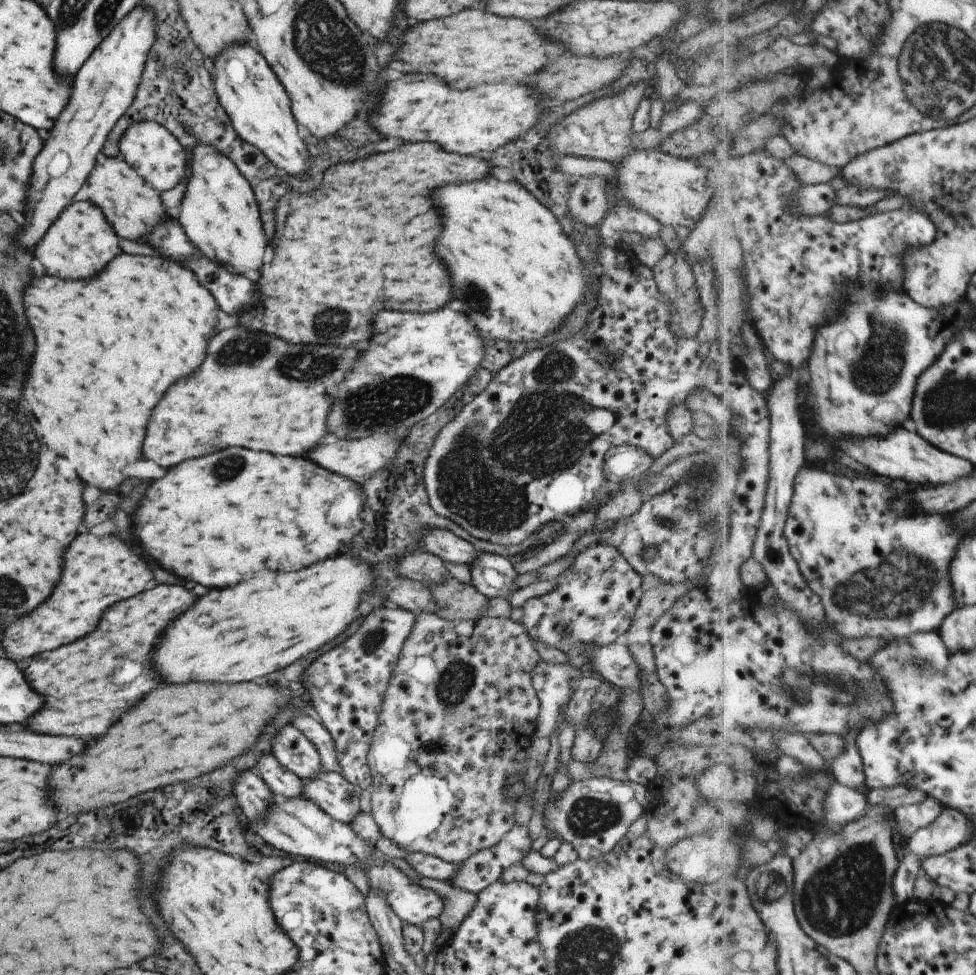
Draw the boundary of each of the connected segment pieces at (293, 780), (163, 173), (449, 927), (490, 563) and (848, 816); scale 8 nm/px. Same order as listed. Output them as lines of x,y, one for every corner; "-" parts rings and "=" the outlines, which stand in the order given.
262,754
254,769
277,798
290,800
302,794
302,779
280,766
272,754
=
144,120
132,123
132,126
122,134
118,148
120,156
136,170
136,174
160,193
174,188
186,174
188,156
184,148
167,128
157,122
=
421,875
418,878
410,878
410,882
420,886
420,888
432,890
442,898
444,908
442,908
442,914
440,914
439,919
442,922
442,928
446,932
458,930
460,924
472,912
478,898
477,894
472,894
468,890
456,888
456,886
450,886
447,882
422,877
=
478,552
474,564
470,564
472,586
489,599
507,597
516,590
514,562
490,552
=
842,783
834,784
834,788
826,796
826,818
832,824
832,828
839,828
842,824
864,817
871,806
868,800
870,792
870,786
866,792
862,792

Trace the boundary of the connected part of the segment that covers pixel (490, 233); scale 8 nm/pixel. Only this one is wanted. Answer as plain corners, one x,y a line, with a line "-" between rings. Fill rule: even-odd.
490,176
490,178
484,178
484,180
478,180
478,182
462,182
462,184
448,184
440,190
436,190
436,202
440,206
440,212
444,208
444,232
440,234
440,242
438,242
438,252
440,252
440,258
444,258
450,274
454,270
454,296
456,300
450,303
450,306
457,311
462,312
464,316
472,319
472,322
476,322
480,332
492,339
500,338
502,340
508,340
508,342
525,342
529,343
530,340
538,341
552,332
558,330
558,326
564,322
566,314
570,314
581,301
590,297
589,284
586,282
586,272
581,270
581,260
576,246
572,244
572,240
564,234
560,222
556,220
556,214
552,214
544,204
540,204
540,201
536,200
526,188
522,188
520,184
516,182
500,182
498,178

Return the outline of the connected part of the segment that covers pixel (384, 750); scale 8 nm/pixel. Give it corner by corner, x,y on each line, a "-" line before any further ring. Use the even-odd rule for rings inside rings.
420,612
420,614
416,614
416,622
414,622
414,628
412,628
412,632
410,632
410,636
408,636
408,638
406,638
406,640
404,640
404,643
403,643
403,644
402,644
402,650
400,650
400,656
398,656
398,662
396,662
396,666
395,666
395,667
394,667
394,668
393,668
393,672
392,672
392,674
391,674
391,678
390,678
390,682
388,682
388,686
386,686
386,688
385,688
385,690
384,690
384,698
382,698
382,703
381,703
381,704
380,704
380,716
378,716
378,724
377,724
377,726
376,726
376,730
375,730
375,732
374,732
374,734
373,734
373,741
372,741
372,742
371,742
371,744
370,744
370,750
369,750
369,755
368,755
368,758
367,758
367,762
368,762
368,763
369,763
369,767
370,767
370,770
371,770
371,773
372,773
372,782
371,782
371,786
370,786
370,791
371,791
371,815
372,815
372,818
374,818
374,820
375,820
375,821
376,821
376,824
378,824
378,826
379,826
379,827
380,827
380,830
381,830
381,833
382,833
382,834
384,834
384,836
386,836
386,838
387,838
387,839
388,839
388,840
392,840
392,841
394,841
394,842
395,842
395,843
396,843
396,844
397,844
397,845
398,845
398,846
399,846
399,847
400,847
400,848
401,848
401,849
404,849
404,850
405,850
405,852
424,852
424,854
432,854
432,855
434,855
434,856
437,856
437,857
438,857
438,858
441,858
441,859
442,859
442,860
445,860
445,861
446,861
446,862
450,862
450,864
459,864
459,863
461,863
461,862
464,862
464,860
468,860
468,858
470,858
470,857
471,857
471,856
472,856
472,854
476,854
476,852
479,852
479,851
480,851
480,850
482,850
482,849
484,849
484,848
490,848
490,847
491,847
491,846
494,846
494,845
495,845
495,844
498,844
498,843
499,843
499,842
500,842
500,841
501,841
501,840
502,840
502,839
503,839
503,838
504,838
504,836
506,836
506,834
508,834
508,832
510,832
510,830
512,830
512,828
514,828
514,825
515,825
515,824
516,824
516,822
515,822
515,820
514,820
514,810
515,810
515,809
514,809
514,805
515,805
515,804
514,804
514,800
512,800
512,798
508,798
508,796
509,796
509,795
511,795
511,794
510,794
510,783
509,783
509,794
506,794
506,790
504,790
504,788
506,788
506,782
508,782
508,780
510,780
510,778
514,778
514,776
525,776
525,773
526,773
526,770
527,770
527,768
528,768
528,760
530,760
530,757
531,757
531,756
532,756
532,742
533,742
533,740
534,740
534,736
535,736
535,728
536,728
536,725
537,725
537,720
538,720
538,715
539,715
539,712
540,712
540,700
538,700
538,694
536,694
536,690
534,690
534,686
532,686
532,670
534,670
534,666
536,666
536,664
538,664
538,662
540,662
540,661
541,661
541,659
540,659
540,655
539,655
539,654
538,654
538,652
536,652
536,649
535,649
535,648
534,648
534,647
533,647
533,646
532,646
532,641
531,641
531,640
530,640
530,637
529,637
529,636
528,636
528,633
527,633
527,632
526,632
526,628
524,628
524,625
523,625
523,624
522,624
522,623
521,623
521,621
520,621
520,619
518,619
518,617
513,617
513,618
506,618
506,617
487,617
487,618
484,618
484,617
481,617
481,618
475,618
475,617
474,617
474,618
473,618
473,619
466,619
466,620
464,620
464,619
462,619
462,620
461,620
461,621
460,621
460,620
456,620
456,621
450,621
450,620
446,620
446,619
445,619
445,618
442,618
442,617
441,617
441,616
438,616
438,615
437,615
437,614
436,614
436,613
432,613
432,612

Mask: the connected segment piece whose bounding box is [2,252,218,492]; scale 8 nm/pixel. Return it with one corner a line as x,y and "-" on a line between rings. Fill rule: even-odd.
120,254
120,258
112,260
112,266
108,266
108,270
104,270
104,274
98,274
92,280
72,280
72,282
64,282
60,278
50,278
50,276
42,276
36,282
32,282
32,286
28,286
28,290
24,292
24,310
28,314
28,320
32,324
32,332
36,336
38,342
38,350
32,358
32,374
28,376
26,388
24,388
24,397
19,401
2,400
6,402
10,408
22,406
23,413
32,413
32,416
40,422
42,428
46,428
46,434
42,436
44,440
44,450
56,454
62,462
62,466
66,466
66,470
58,470
58,474
62,474
62,478
72,474
72,470
80,476
82,486
96,486
102,492
112,492
116,490
122,482
124,482
124,474
122,468
126,464
134,464
136,458
142,458
142,442
144,442
144,434
146,434
146,424
150,422
150,414
156,408
156,404
160,402
160,398
166,394
166,390
176,382
182,380
184,376
194,374
200,364
206,358
206,340
214,334
214,328
218,326
218,304
212,298
212,294
202,288
196,280
196,274
184,266
180,266
178,262
170,260
170,258
160,258
160,256
132,256
132,254
-
23,402
30,404
30,411
26,410

